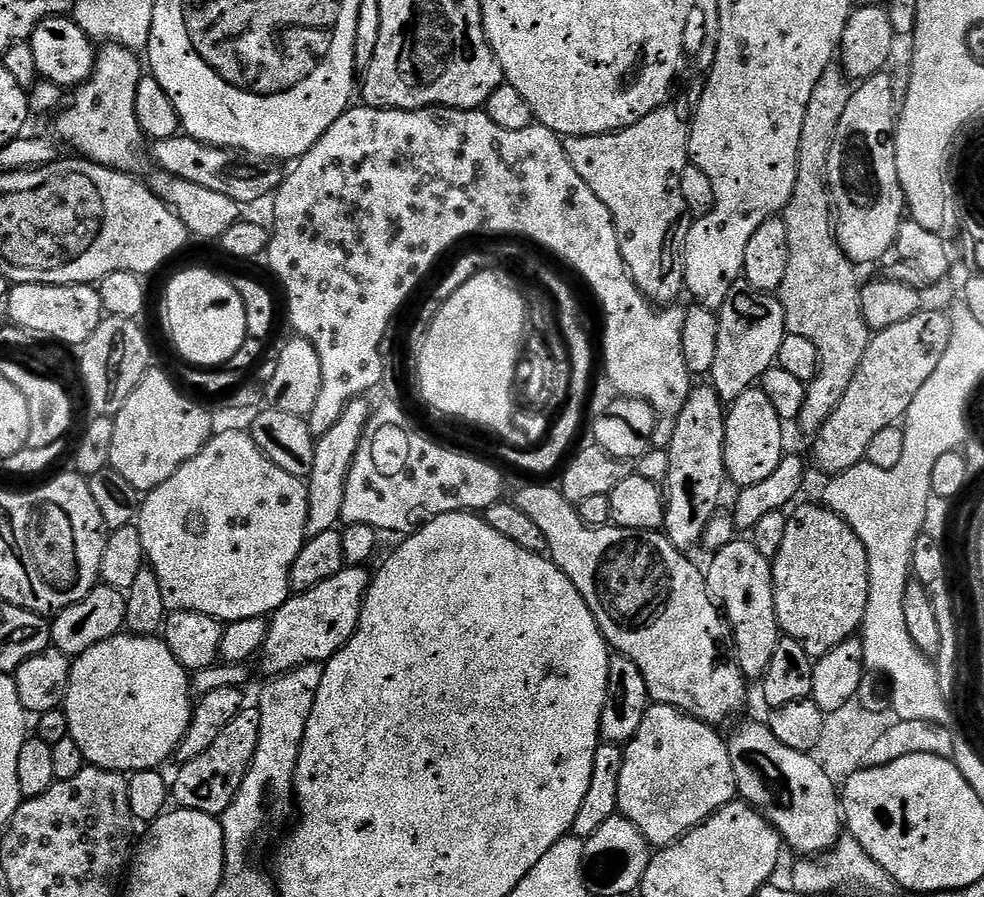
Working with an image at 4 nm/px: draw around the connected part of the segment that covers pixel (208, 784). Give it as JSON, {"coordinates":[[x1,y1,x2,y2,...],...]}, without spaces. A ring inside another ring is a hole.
{"coordinates":[[245,706,241,708,240,713,214,738,210,745,210,750,203,754,198,754,198,758,185,760,179,766,180,773,173,779,170,784,170,796,179,807,189,808,205,812,214,817,221,817,234,802,234,794,238,794,238,786,246,778,250,770,250,762,258,750,258,734,260,733,260,710,256,706]]}

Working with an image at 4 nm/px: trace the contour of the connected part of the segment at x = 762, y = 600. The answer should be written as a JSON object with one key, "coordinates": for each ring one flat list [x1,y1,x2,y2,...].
{"coordinates":[[737,538,730,542,730,546,722,546,711,560,712,565,706,568,708,592,722,605,727,623,728,620,732,623,732,636,736,639,735,663,745,678,759,681,770,666,770,658,774,658,774,646,778,646,782,639,780,624,776,620,769,557,758,554,747,539]]}

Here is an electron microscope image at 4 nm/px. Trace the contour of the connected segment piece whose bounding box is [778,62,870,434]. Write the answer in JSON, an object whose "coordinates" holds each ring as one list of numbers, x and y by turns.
{"coordinates":[[832,63,818,78,810,106,806,106,806,122,802,122,802,142,798,146,798,178,794,194,782,215,790,238,790,262,786,262,786,278,778,293,785,312,787,335,810,338,818,350,822,367,814,379,807,381,806,402,798,427,804,432,819,434,826,418,834,414,838,402,846,398,850,381,862,366,862,354,870,339,870,329,860,305,862,280,856,277,857,265,848,259,836,241,834,209,828,194,828,155,834,146,838,118,850,102,853,85,839,63]]}

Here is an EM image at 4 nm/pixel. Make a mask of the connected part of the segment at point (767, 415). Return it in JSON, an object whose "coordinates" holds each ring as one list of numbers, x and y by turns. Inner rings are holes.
{"coordinates":[[763,387,746,389,730,404,724,417,724,470,737,489,754,486,778,470,778,462,782,462,786,454,784,428,785,421,780,419,774,402,766,398]]}

